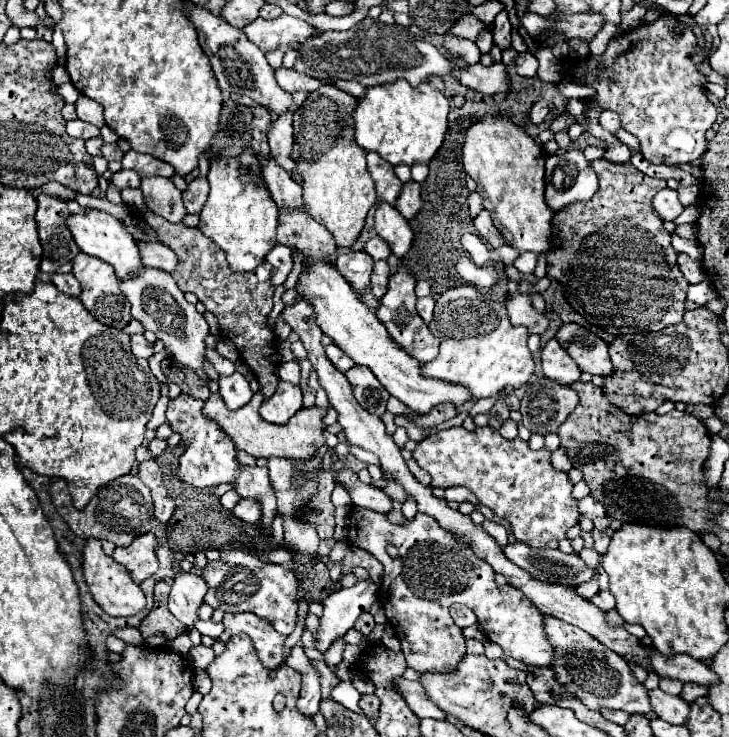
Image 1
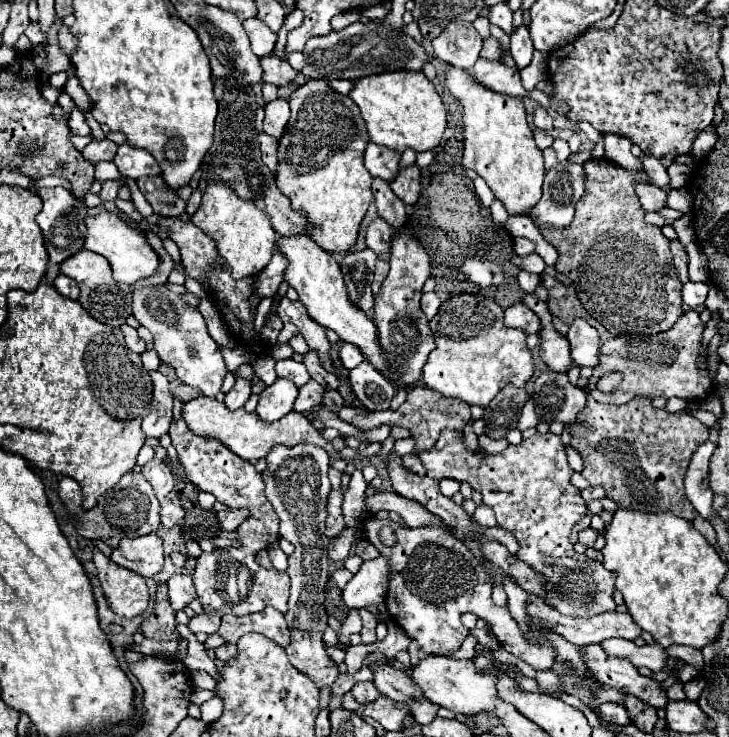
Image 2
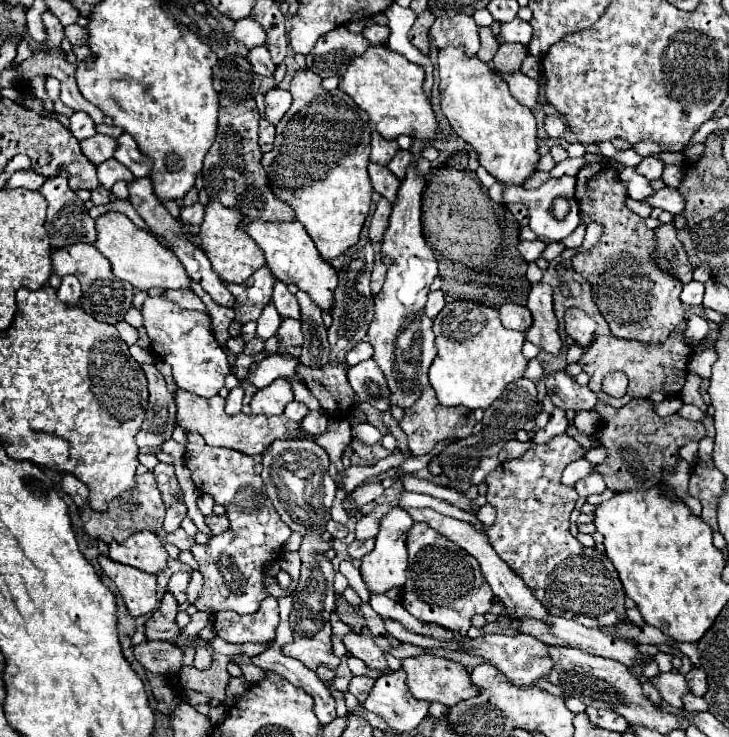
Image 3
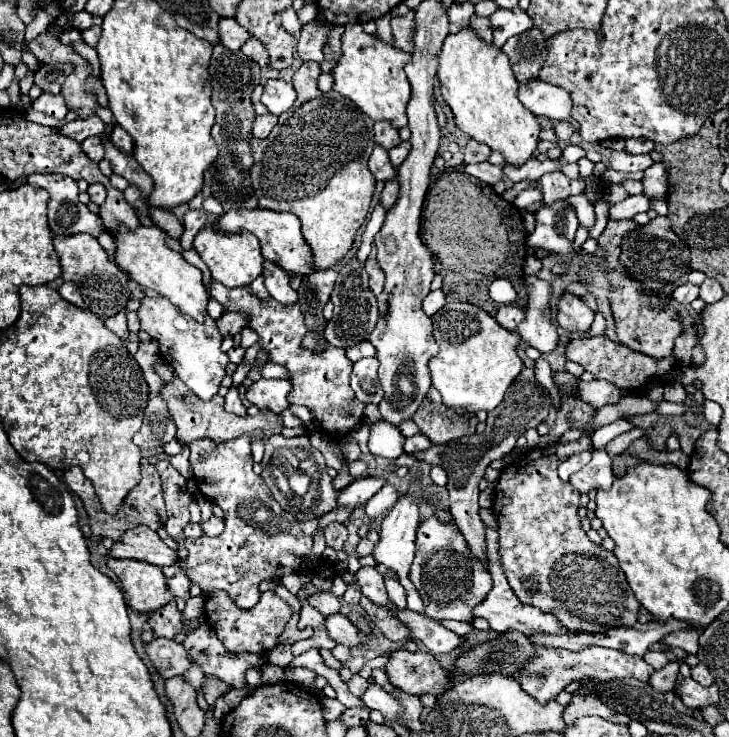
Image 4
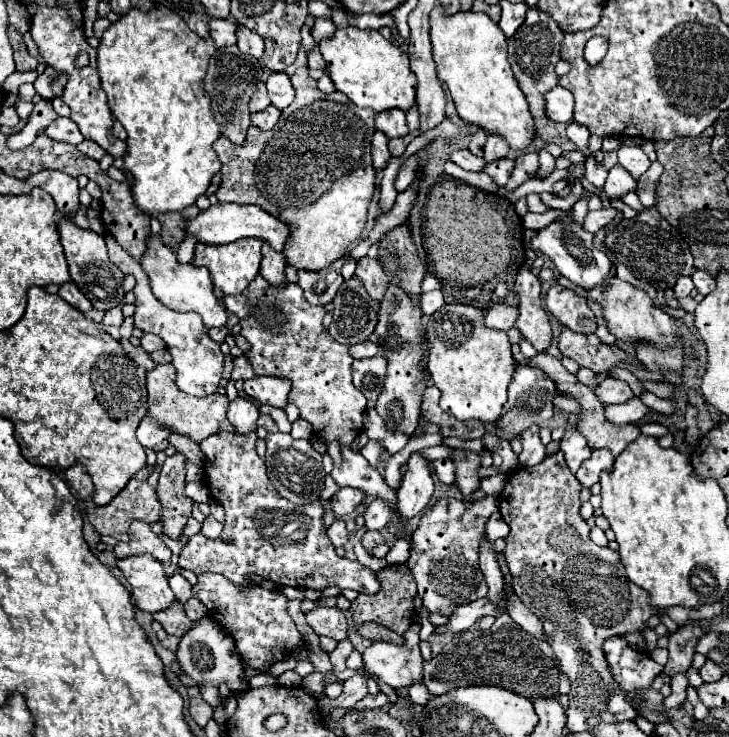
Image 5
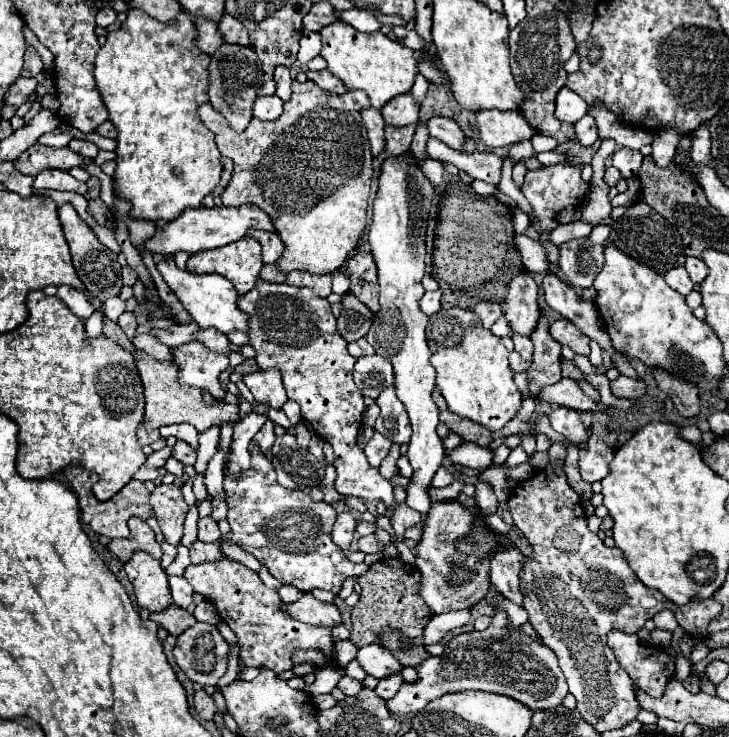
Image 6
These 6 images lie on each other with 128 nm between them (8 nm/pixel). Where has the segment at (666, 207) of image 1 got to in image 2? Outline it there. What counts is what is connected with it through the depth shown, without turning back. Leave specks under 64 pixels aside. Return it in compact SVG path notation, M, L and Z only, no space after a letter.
M636 182L636 194L638 194L644 210L658 212L662 206L666 206L666 192L660 190L658 186L652 186L646 182Z

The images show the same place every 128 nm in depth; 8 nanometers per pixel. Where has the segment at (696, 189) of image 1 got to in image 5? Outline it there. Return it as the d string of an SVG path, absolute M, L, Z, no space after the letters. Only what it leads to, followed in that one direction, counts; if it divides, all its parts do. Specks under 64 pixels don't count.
M616 208L598 210L598 212L588 212L588 214L586 214L586 218L584 218L584 224L582 224L582 228L584 228L586 232L592 232L592 234L596 234L600 228L604 228L606 224L610 224L614 216L616 216Z

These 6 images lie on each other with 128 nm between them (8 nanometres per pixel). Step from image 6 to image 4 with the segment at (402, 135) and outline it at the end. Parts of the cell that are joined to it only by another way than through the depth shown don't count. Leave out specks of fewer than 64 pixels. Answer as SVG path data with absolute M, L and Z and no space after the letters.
M402 142L402 144L398 144L396 148L390 148L390 162L392 162L392 166L394 168L398 168L402 162L404 162L404 158L408 156L408 152L410 152L410 142Z

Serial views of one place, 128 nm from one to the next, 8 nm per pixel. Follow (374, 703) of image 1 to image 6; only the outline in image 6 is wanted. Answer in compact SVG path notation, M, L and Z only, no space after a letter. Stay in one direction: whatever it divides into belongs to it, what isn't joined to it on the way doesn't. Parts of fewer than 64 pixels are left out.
M344 676L344 678L338 682L336 688L340 688L346 696L356 696L356 694L362 690L362 682L358 682L358 680L350 678L350 676Z

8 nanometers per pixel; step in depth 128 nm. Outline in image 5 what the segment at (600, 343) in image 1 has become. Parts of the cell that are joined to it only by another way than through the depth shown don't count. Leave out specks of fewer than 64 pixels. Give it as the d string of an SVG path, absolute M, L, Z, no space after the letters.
M560 284L550 286L546 292L546 308L548 312L566 328L580 334L596 332L596 316L588 306L584 296L578 296L574 290L568 290Z

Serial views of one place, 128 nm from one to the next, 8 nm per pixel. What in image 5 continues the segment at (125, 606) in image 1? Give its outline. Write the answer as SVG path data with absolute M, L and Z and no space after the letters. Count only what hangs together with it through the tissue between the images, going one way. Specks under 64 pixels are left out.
M142 554L118 560L118 568L132 586L132 598L136 608L144 612L158 612L168 608L176 598L168 586L162 562Z

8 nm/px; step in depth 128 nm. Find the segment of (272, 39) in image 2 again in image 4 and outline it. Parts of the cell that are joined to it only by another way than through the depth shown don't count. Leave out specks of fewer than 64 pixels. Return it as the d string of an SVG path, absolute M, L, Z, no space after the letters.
M220 18L220 44L226 46L228 50L238 50L248 38L250 32L242 28L234 18Z

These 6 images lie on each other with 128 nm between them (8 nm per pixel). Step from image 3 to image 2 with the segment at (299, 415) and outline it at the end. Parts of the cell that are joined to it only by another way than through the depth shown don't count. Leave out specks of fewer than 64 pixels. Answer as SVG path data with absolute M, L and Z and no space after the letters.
M310 380L306 386L300 388L298 398L294 402L294 410L306 414L312 406L316 406L316 404L322 402L322 394L324 394L324 388L320 388L320 384L316 384L314 380Z

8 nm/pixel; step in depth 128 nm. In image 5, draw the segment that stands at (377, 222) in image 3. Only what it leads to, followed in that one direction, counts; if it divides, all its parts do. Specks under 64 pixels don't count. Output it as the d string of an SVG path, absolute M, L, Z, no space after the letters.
M414 154L414 156L410 156L404 164L402 164L402 168L400 168L400 172L398 172L398 178L396 178L396 190L398 192L404 192L408 186L410 186L410 182L416 178L416 174L418 174L418 168L420 168L420 158L418 158L418 154Z

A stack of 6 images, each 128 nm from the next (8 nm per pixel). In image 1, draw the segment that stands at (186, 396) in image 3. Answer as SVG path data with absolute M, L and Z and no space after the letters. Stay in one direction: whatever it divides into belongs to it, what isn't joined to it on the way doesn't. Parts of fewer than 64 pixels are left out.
M259 390L252 400L248 402L248 406L242 406L240 410L228 410L224 400L218 394L212 394L202 412L206 418L214 420L234 442L236 450L242 450L254 458L270 458L270 456L278 456L278 458L292 458L292 460L304 460L316 454L316 450L320 446L326 444L324 438L324 422L322 416L324 412L318 406L312 408L302 408L300 412L296 412L296 416L292 416L292 420L288 420L288 424L284 426L276 426L276 424L268 424L266 420L260 418L258 408L263 402L263 395Z

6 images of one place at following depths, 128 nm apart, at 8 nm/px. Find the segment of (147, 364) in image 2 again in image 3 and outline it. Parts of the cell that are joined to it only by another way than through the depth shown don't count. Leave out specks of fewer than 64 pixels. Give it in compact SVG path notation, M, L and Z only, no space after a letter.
M136 344L129 347L129 352L139 364L156 364L159 361L159 358L152 350L149 352L148 349L144 349Z

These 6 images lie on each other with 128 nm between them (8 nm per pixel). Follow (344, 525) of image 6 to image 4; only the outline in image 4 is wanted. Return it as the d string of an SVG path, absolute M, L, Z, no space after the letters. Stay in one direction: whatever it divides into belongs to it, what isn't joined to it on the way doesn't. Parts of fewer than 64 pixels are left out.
M332 522L324 528L324 536L326 536L326 544L330 548L334 548L339 561L347 560L347 555L344 552L344 542L346 542L346 526L340 522Z

